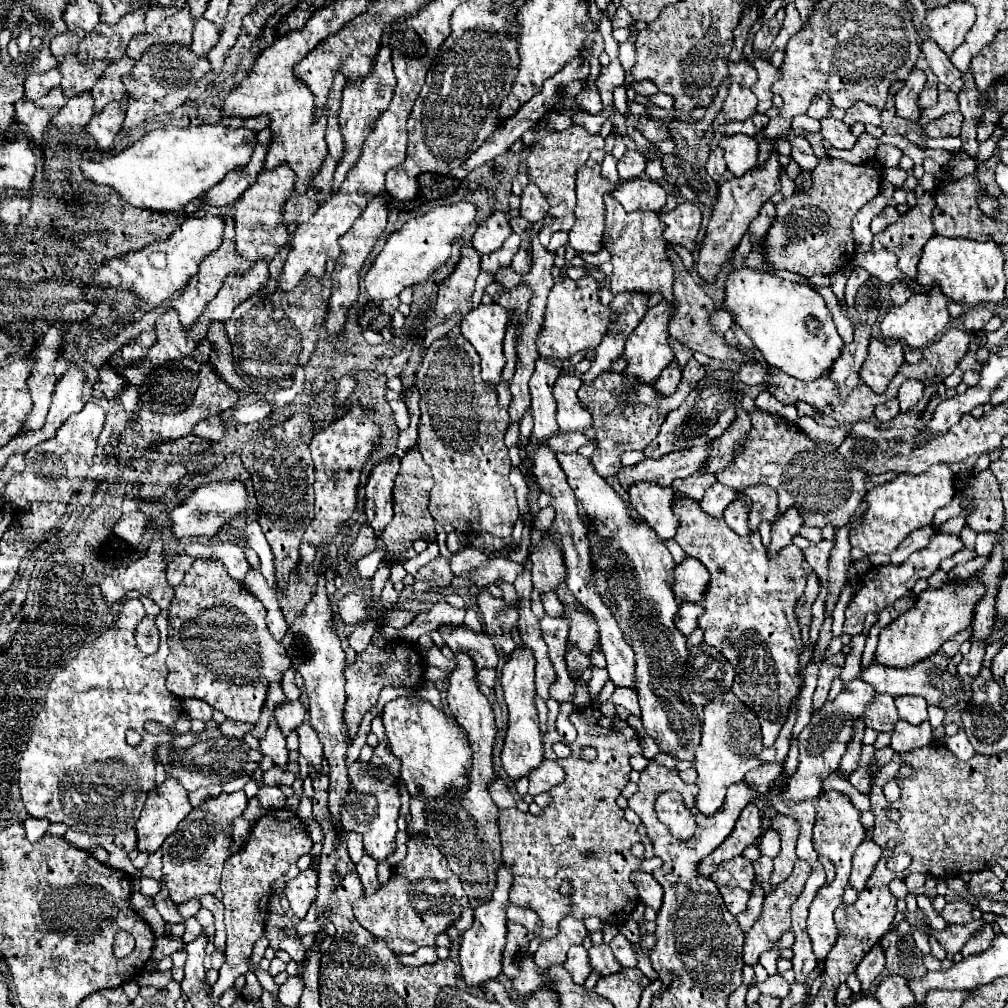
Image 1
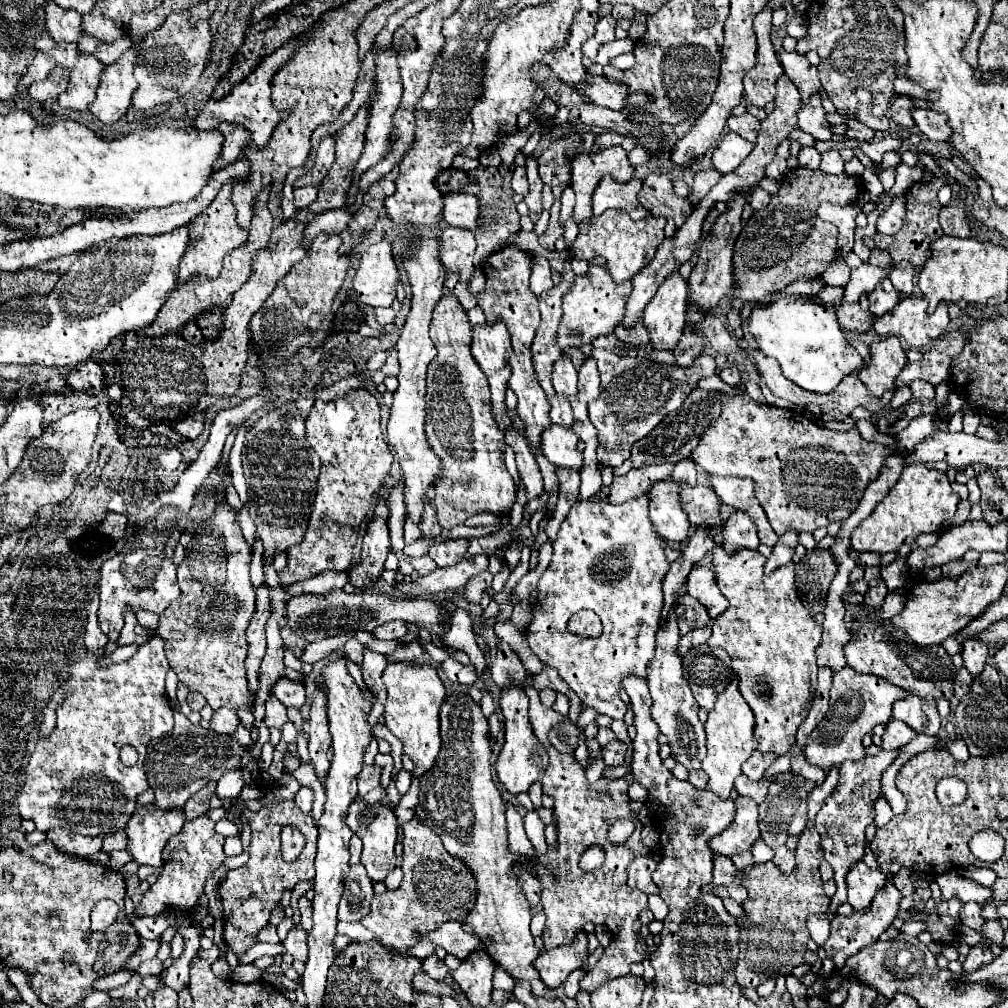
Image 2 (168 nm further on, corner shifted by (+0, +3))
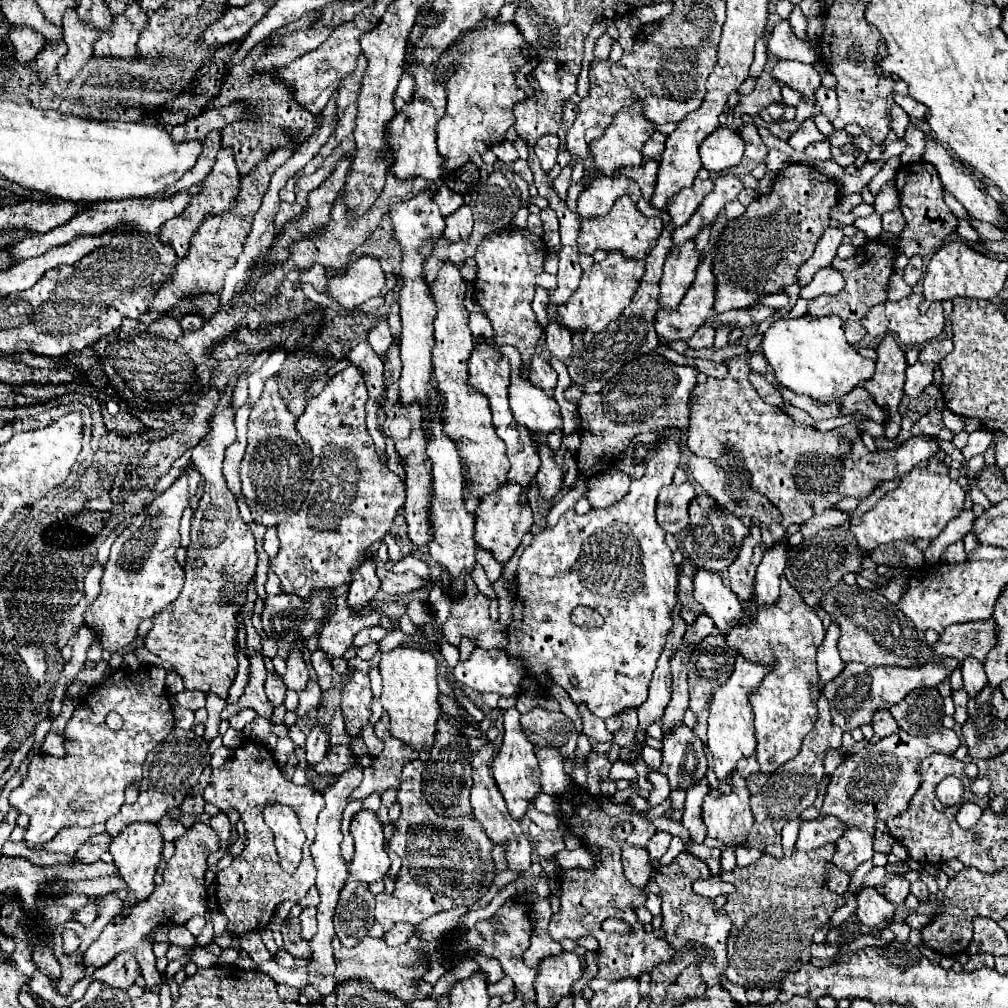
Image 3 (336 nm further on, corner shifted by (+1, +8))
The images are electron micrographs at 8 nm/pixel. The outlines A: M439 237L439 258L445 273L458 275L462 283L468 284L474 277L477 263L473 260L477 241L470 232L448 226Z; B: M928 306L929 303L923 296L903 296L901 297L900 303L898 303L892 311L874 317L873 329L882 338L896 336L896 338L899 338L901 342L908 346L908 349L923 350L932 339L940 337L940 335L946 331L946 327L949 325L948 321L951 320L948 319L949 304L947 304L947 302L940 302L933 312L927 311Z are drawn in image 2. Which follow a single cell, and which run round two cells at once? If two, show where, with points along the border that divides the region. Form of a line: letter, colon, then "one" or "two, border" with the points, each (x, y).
A: one
B: one

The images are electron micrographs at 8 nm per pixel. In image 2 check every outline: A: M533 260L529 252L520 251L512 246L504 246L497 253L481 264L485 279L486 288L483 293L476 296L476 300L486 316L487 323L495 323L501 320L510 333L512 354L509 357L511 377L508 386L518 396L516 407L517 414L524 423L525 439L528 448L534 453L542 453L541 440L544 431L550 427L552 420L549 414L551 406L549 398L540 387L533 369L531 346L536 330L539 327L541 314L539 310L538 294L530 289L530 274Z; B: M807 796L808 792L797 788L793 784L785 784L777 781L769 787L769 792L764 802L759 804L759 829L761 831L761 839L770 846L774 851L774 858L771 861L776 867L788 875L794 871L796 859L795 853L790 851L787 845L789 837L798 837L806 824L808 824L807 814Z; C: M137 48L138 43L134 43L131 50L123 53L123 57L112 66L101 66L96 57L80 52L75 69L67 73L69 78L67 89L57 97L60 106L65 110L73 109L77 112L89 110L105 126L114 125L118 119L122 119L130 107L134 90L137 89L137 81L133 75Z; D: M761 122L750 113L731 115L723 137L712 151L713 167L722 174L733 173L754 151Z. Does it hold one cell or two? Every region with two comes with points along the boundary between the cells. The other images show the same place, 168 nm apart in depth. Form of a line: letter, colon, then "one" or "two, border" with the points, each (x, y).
A: one
B: one
C: two, border (105, 66), (100, 73), (99, 84), (95, 91), (95, 99), (87, 107), (88, 109)
D: two, border (726, 131), (735, 131), (754, 143)

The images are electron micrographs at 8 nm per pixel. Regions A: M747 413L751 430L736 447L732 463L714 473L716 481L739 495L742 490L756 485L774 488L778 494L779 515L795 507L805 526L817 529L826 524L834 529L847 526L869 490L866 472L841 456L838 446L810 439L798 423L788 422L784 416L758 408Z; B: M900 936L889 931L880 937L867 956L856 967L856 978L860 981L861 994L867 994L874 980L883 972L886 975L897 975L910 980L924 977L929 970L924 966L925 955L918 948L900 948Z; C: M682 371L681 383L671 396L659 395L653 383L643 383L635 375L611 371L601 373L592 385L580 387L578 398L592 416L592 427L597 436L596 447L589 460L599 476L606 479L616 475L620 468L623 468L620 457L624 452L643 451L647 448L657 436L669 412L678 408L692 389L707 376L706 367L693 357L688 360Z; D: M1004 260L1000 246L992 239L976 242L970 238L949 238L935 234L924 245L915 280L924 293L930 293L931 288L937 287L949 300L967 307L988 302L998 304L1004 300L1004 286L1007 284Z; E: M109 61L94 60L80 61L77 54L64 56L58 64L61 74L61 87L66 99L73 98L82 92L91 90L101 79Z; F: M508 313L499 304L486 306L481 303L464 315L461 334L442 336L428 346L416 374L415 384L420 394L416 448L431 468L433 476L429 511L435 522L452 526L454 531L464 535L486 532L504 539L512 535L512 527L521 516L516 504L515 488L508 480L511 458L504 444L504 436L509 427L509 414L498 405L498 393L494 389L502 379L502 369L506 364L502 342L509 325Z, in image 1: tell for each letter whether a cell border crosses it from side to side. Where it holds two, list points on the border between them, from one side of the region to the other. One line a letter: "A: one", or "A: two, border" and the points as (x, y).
A: one
B: two, border (876, 946), (880, 948), (884, 956), (884, 971)
C: one
D: one
E: one
F: two, border (461, 333), (480, 358), (480, 376), (493, 388)

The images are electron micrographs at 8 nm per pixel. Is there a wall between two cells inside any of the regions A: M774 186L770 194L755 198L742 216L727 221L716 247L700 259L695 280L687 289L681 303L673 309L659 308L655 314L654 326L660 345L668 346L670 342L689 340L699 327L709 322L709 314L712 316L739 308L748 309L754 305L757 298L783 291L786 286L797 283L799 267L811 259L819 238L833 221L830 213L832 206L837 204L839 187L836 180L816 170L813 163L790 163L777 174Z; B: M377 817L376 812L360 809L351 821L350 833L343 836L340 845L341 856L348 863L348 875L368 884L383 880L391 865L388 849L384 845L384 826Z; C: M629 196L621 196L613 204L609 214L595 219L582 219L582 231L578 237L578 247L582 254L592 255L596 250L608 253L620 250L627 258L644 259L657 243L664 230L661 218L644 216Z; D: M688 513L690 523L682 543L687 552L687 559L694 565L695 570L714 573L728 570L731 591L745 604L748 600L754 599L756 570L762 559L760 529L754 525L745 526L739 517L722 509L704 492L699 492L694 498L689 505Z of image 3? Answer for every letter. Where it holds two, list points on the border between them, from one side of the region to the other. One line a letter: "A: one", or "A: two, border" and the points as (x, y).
A: two, border (715, 248), (714, 255), (711, 258), (711, 270), (714, 276), (713, 313)
B: two, border (350, 832), (353, 840), (353, 854), (349, 862)
C: one
D: two, border (750, 527), (749, 534), (742, 541), (739, 553), (728, 569)

